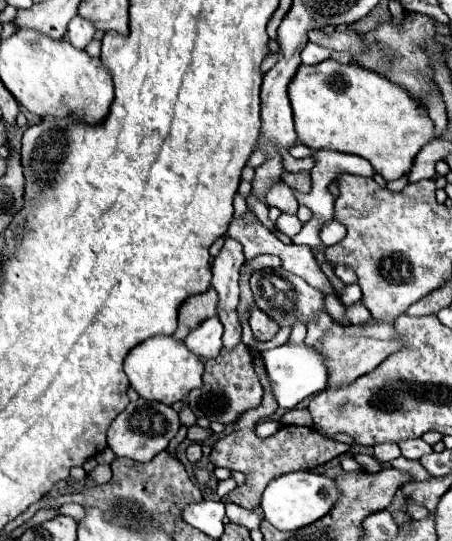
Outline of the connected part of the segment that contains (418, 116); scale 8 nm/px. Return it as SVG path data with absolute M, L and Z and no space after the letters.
M327 59L319 65L301 65L289 99L303 145L365 157L385 181L409 175L417 153L435 139L435 123L407 89L355 63L339 65Z

